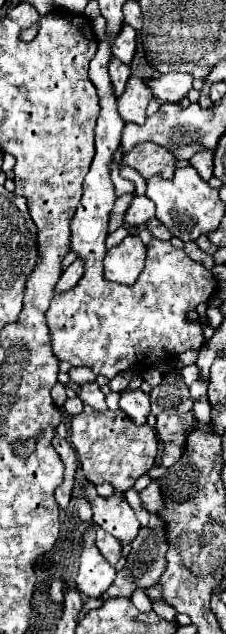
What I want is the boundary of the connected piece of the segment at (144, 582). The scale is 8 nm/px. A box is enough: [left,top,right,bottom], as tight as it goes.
[104,514,168,600]

